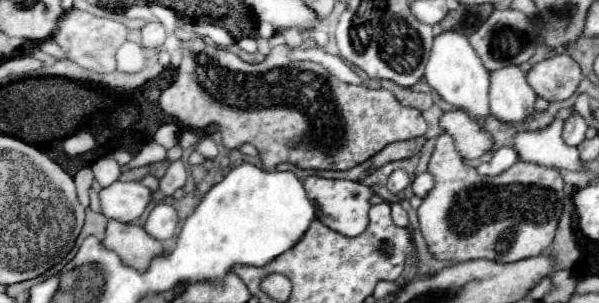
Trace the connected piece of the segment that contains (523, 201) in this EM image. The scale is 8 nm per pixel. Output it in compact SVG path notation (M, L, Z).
M442 133L430 157L428 171L434 175L436 183L434 189L422 199L422 207L418 209L418 221L428 249L436 259L448 259L454 263L472 259L512 263L544 253L554 241L558 219L564 207L564 181L556 169L518 161L498 177L482 177L476 173L474 167L468 167L464 159L456 153L452 137Z

